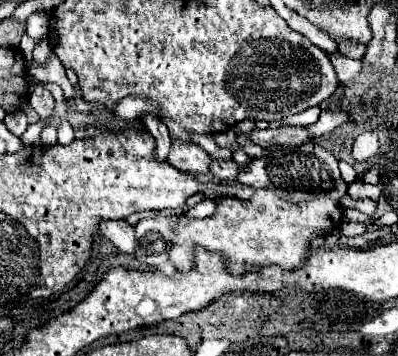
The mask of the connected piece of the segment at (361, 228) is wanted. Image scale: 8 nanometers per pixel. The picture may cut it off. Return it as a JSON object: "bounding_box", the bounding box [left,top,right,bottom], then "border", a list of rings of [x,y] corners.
{"bounding_box":[340,222,366,237],"border":[[[343,222],[340,226],[340,231],[342,235],[347,237],[362,235],[366,231],[366,225],[358,222]]]}

